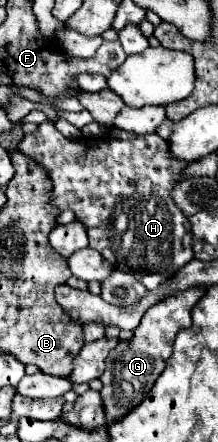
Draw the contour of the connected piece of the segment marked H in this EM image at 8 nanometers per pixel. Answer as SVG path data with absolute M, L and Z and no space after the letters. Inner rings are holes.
M46 119L36 133L24 135L24 139L18 143L18 149L48 169L54 183L54 205L60 209L72 209L76 219L88 227L90 247L112 261L116 269L136 275L146 289L156 289L180 267L192 261L192 233L188 229L188 219L180 213L180 209L176 209L176 205L172 205L170 197L172 185L180 181L186 165L180 165L180 161L168 161L168 145L156 133L134 135L112 129L110 135L96 143L80 139L72 141L54 127L54 121Z

